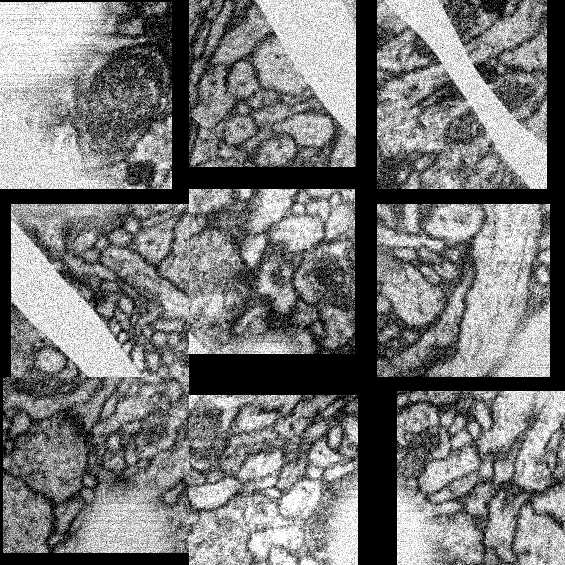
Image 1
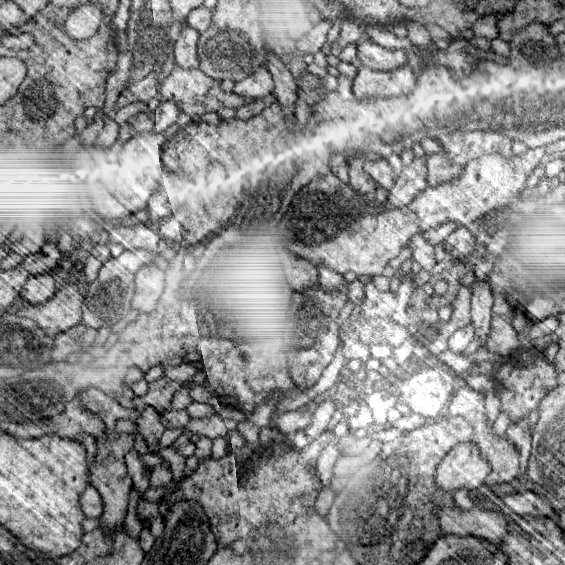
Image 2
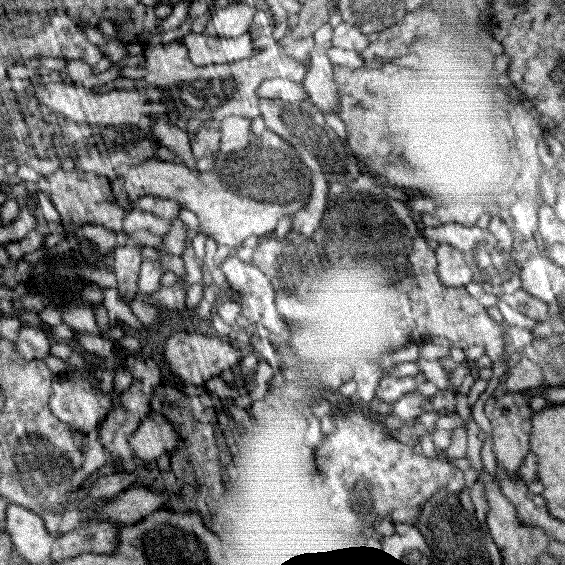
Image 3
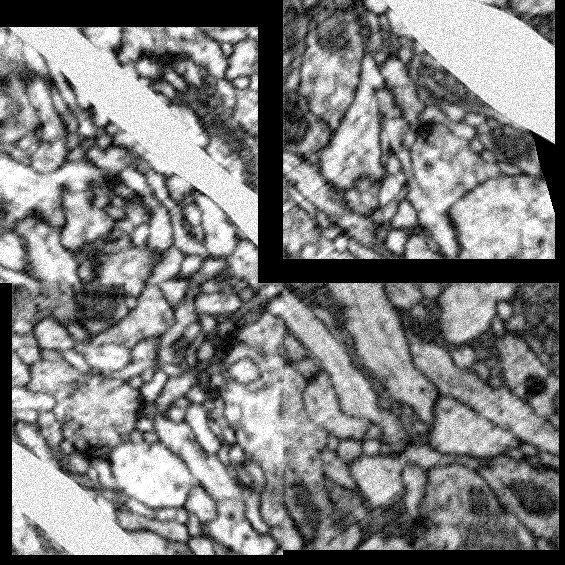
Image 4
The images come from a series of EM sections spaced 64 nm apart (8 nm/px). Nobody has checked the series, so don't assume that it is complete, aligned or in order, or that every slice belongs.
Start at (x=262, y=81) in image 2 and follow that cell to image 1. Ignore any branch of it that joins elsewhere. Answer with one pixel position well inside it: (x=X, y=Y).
(x=262, y=463)

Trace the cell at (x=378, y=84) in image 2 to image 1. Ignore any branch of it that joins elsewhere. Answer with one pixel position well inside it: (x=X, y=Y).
(x=436, y=476)

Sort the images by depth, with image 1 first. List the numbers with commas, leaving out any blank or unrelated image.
1, 4, 3, 2

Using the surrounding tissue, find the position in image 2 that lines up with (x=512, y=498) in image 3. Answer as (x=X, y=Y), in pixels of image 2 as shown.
(x=116, y=528)

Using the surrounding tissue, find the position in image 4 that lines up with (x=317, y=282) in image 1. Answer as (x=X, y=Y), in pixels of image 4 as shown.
(x=355, y=523)

